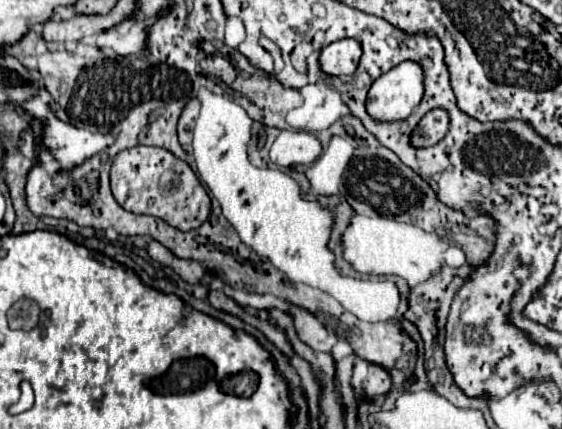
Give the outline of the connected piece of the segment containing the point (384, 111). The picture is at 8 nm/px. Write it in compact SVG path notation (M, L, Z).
M404 61L380 75L366 101L366 111L376 121L406 119L412 109L422 101L424 73L416 61Z

